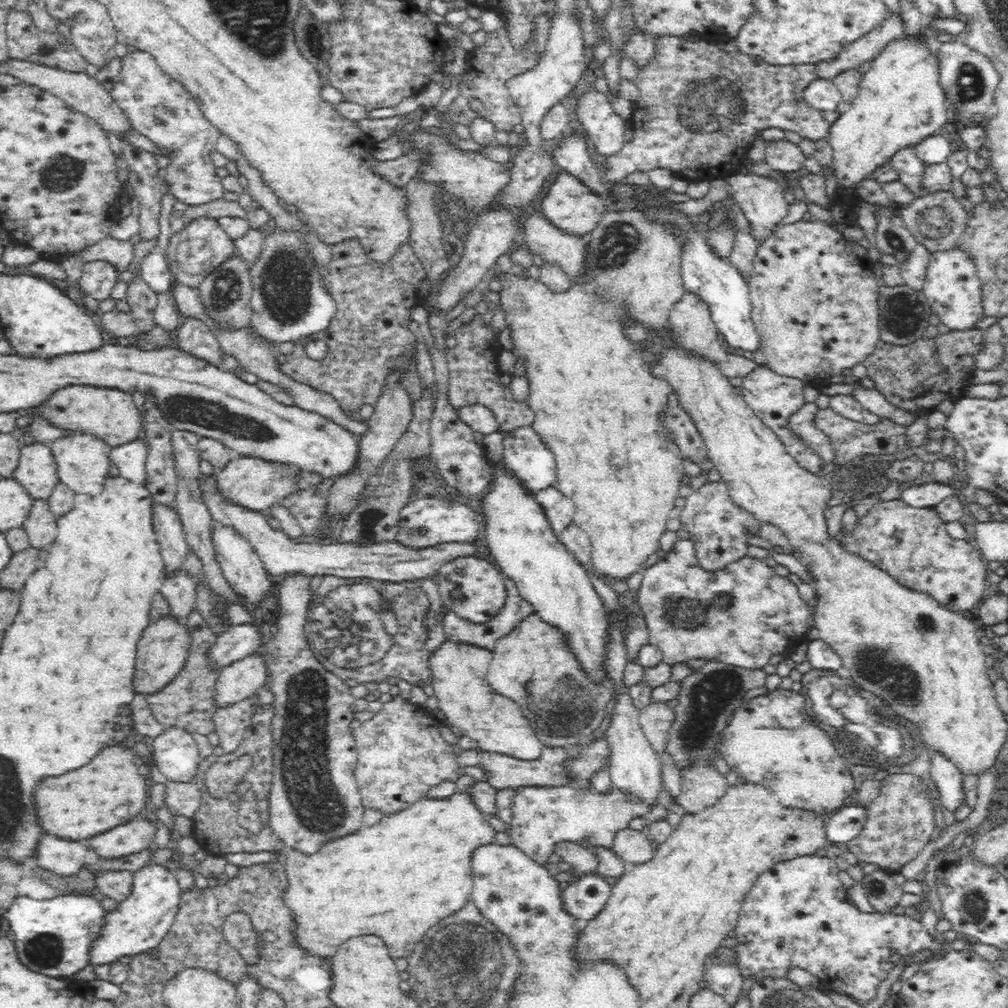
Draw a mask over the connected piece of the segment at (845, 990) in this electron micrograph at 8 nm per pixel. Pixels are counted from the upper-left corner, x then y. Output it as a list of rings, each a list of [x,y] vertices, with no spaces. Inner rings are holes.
[[[810,855],[776,864],[774,868],[770,868],[770,872],[764,872],[758,878],[754,888],[746,896],[735,928],[734,949],[738,953],[737,965],[743,977],[756,976],[757,980],[784,978],[788,975],[788,970],[800,968],[818,977],[823,991],[840,993],[864,1007],[870,1000],[876,999],[878,987],[892,972],[893,965],[888,957],[892,950],[902,956],[940,952],[940,935],[932,936],[914,911],[902,915],[860,911],[850,901],[848,889],[838,879],[838,872],[834,859]]]

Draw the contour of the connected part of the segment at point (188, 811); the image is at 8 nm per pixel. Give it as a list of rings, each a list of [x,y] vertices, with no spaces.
[[[166,781],[165,803],[172,813],[192,817],[201,803],[200,787],[193,781]]]

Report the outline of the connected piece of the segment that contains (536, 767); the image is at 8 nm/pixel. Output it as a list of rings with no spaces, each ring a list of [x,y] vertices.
[[[544,745],[543,753],[538,760],[518,760],[509,755],[488,752],[478,747],[478,750],[466,750],[458,754],[457,761],[461,767],[476,766],[484,770],[486,783],[497,792],[518,787],[558,787],[568,784],[567,773],[561,767],[561,762],[568,756],[565,748]]]

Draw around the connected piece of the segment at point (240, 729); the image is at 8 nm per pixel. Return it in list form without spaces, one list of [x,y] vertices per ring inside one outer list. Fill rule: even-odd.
[[[249,697],[232,706],[215,710],[213,721],[219,736],[219,746],[224,750],[223,754],[232,754],[238,750],[255,708],[254,698]]]

